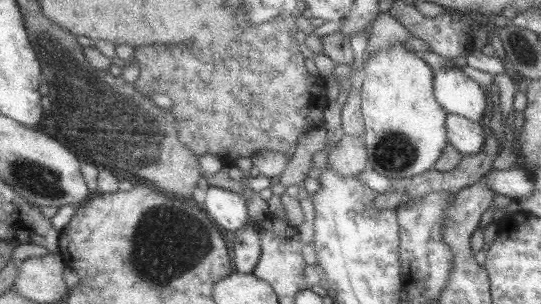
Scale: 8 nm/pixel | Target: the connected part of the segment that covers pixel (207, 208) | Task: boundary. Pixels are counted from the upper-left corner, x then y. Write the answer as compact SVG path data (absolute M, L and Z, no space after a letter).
M208 186L201 208L221 231L236 233L249 225L245 199L222 187Z

